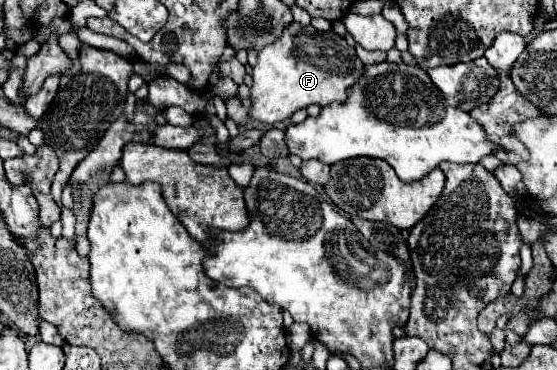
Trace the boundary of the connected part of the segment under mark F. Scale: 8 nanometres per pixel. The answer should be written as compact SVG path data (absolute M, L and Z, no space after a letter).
M291 22L283 28L281 36L259 50L257 64L253 66L253 86L251 86L251 108L249 118L263 124L285 122L289 116L309 104L327 106L331 102L343 102L347 98L347 88L359 78L363 64L345 38L333 30L321 32L311 24L301 26Z

